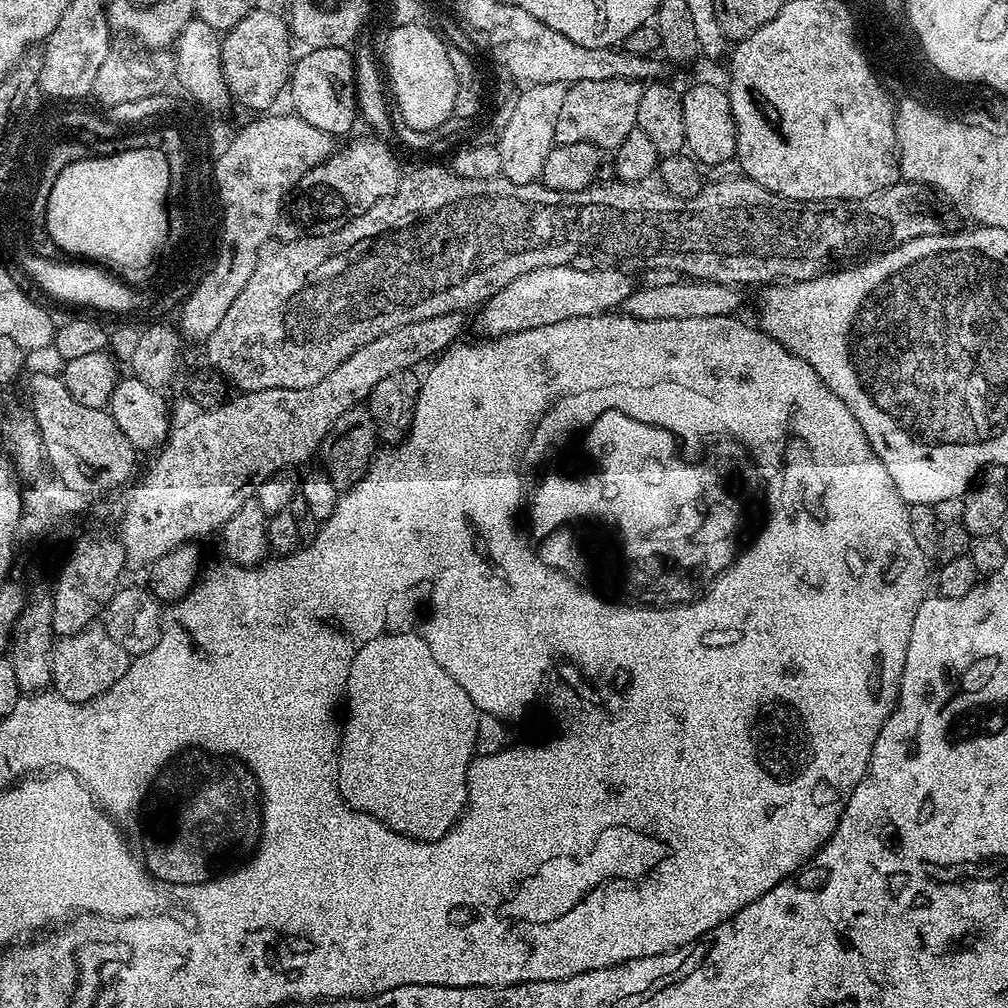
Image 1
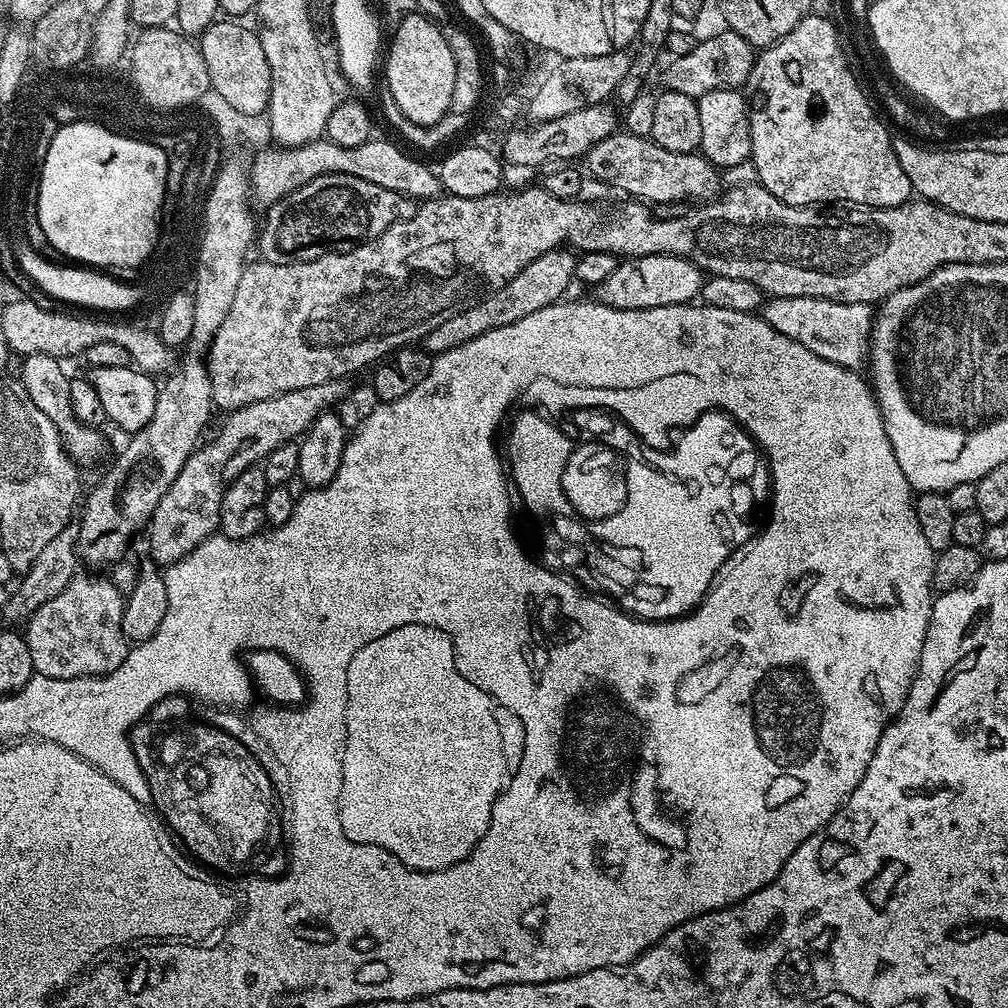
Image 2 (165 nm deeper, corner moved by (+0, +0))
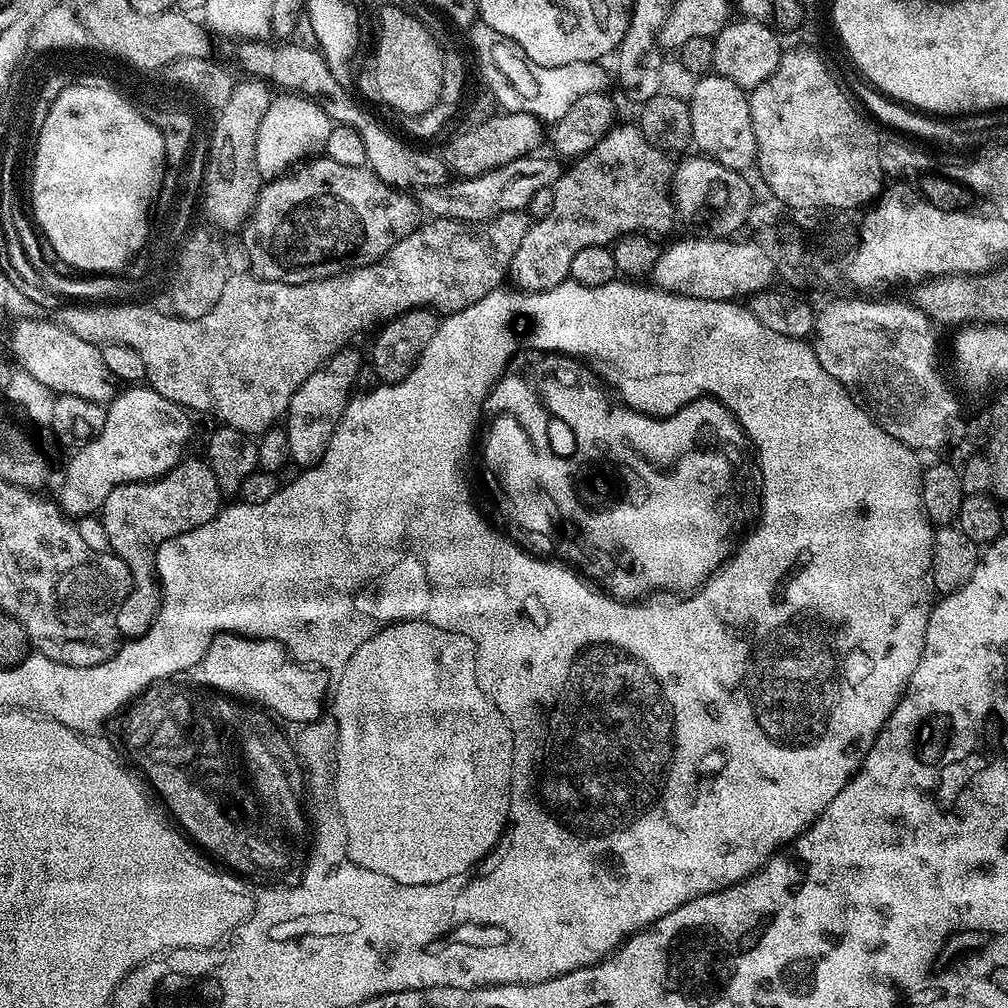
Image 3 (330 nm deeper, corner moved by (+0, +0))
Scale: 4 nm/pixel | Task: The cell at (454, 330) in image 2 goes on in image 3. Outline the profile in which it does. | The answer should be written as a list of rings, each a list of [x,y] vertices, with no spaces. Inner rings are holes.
[[[635,123],[615,126],[610,129],[609,133],[602,138],[600,142],[589,152],[580,156],[575,161],[576,164],[572,169],[565,171],[560,179],[554,185],[552,193],[552,205],[550,206],[550,214],[546,214],[546,218],[529,223],[526,230],[526,238],[522,238],[522,242],[518,242],[518,250],[514,253],[514,262],[510,269],[510,280],[513,280],[515,287],[521,292],[545,292],[554,286],[564,283],[570,277],[570,262],[574,258],[574,254],[578,254],[578,250],[582,250],[582,246],[602,246],[603,244],[611,245],[621,237],[628,233],[639,233],[644,227],[643,224],[656,224],[664,216],[664,207],[669,207],[670,192],[666,187],[666,177],[670,172],[670,164],[668,168],[669,157],[661,152],[659,148],[655,148],[645,136],[640,132],[639,127]]]

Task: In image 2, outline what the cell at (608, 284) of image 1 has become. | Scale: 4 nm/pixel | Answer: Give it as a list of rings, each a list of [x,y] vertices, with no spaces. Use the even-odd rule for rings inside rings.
[[[633,256],[621,259],[614,274],[606,282],[595,285],[594,296],[599,303],[618,310],[650,310],[695,301],[705,279],[697,264],[681,256]]]

